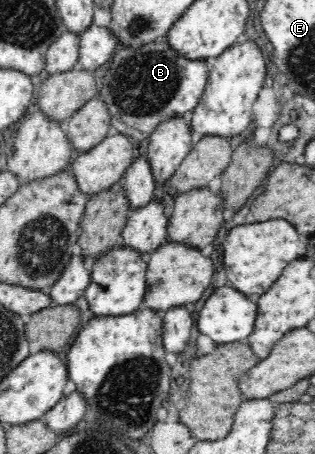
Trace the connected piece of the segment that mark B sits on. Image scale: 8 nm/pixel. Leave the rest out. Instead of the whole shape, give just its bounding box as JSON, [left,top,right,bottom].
[98,36,210,141]

